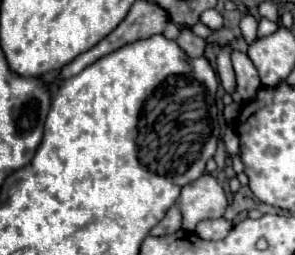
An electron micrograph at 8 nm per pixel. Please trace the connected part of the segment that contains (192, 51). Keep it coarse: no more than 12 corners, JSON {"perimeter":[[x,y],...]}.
{"perimeter":[[183,29],[177,43],[189,57],[205,53],[205,39]]}

